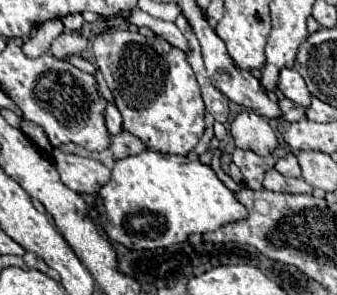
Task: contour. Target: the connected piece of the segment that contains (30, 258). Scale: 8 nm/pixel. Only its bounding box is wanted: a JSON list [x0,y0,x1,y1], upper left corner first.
[23,251,47,273]

